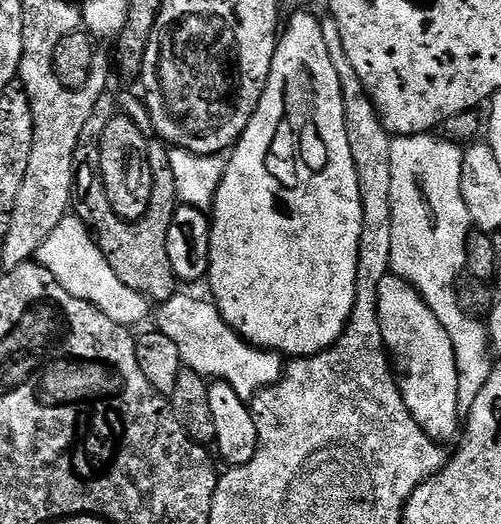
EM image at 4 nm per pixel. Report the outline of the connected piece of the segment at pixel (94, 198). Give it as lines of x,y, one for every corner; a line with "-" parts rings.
97,111
90,119
89,125
83,127
74,153
72,212
89,226
89,232
96,238
107,263
113,265
115,275
119,275
119,279
123,279
123,283
127,283
131,291
139,291
153,303
171,300
178,292
179,282
167,255
167,231
171,231
171,219
179,202
175,191
175,175
171,175
170,146
160,139
150,140
149,162
153,168
151,203
139,221
123,221
119,215
115,215
101,178
99,151
103,127
107,120
106,114
102,113

